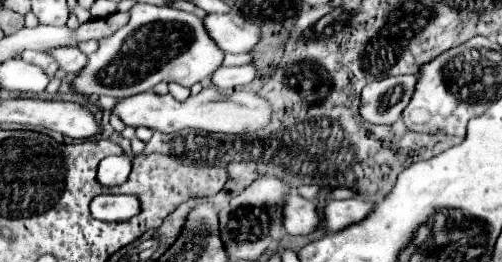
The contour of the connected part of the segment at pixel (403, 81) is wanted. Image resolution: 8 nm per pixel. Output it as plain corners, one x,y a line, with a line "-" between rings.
399,75
365,85
361,93
363,119
381,125
395,123
401,117
403,109
409,105
417,79
417,75

